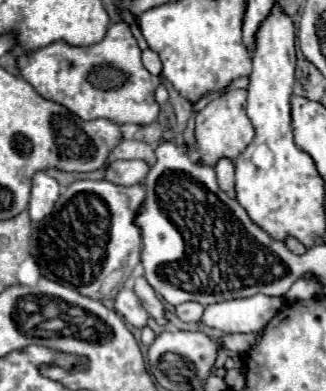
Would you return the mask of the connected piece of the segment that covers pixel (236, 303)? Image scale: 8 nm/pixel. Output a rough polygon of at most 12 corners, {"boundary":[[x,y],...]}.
{"boundary":[[255,294],[205,306],[201,322],[227,334],[261,332],[283,298]]}

